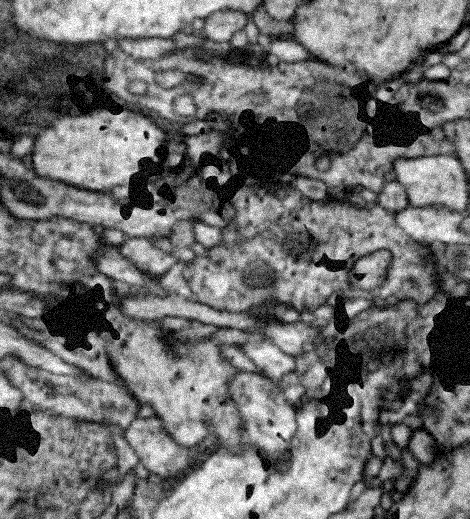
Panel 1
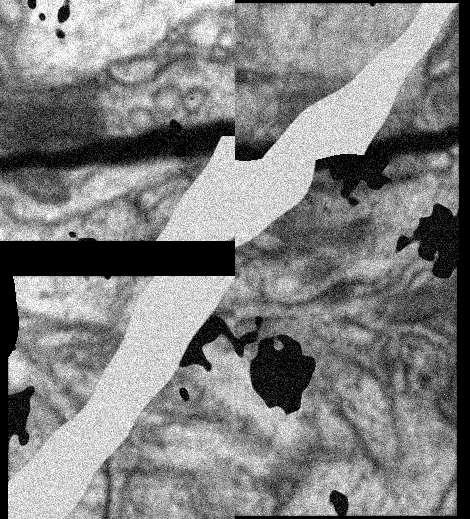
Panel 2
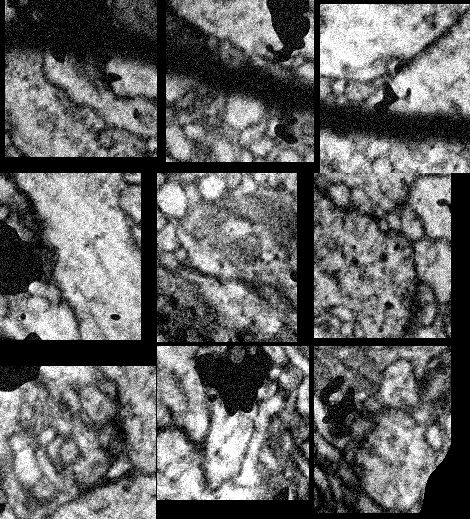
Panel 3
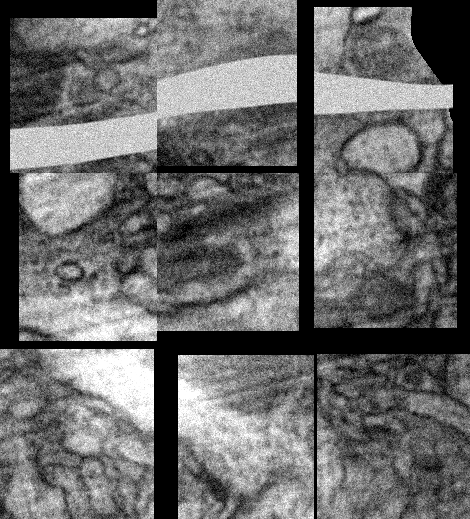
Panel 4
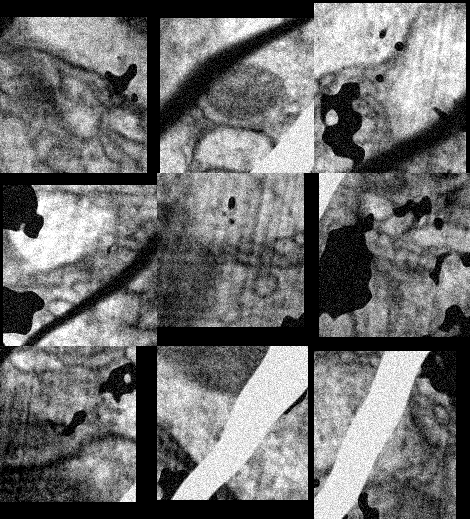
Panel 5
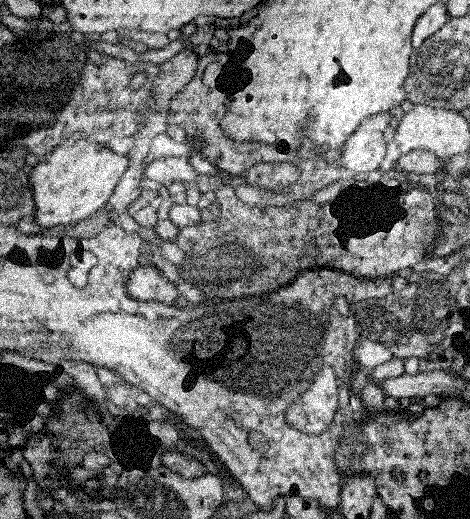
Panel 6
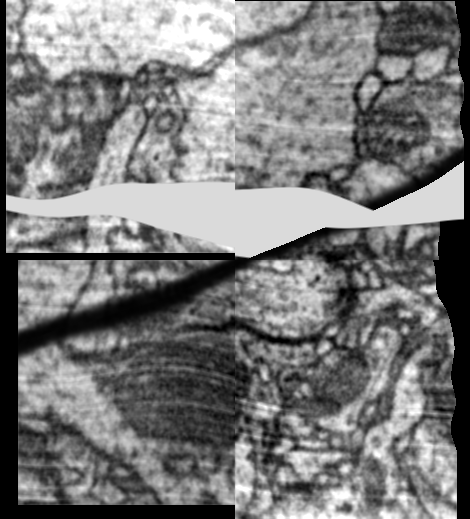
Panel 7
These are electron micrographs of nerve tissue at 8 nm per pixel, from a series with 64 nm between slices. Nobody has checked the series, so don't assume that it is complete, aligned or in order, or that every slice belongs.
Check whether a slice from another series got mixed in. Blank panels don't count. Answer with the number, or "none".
none

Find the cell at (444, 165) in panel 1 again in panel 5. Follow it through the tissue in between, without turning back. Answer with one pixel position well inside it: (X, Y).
(246, 152)

